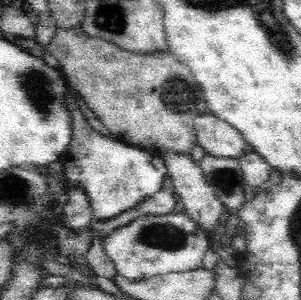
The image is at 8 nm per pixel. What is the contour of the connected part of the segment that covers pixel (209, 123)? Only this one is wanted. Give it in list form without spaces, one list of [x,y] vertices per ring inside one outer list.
[[[210,112],[197,115],[194,121],[197,145],[205,155],[215,158],[244,156],[249,150],[242,134],[228,122],[222,121]]]

